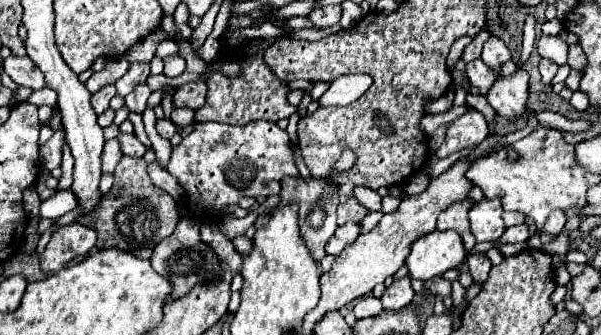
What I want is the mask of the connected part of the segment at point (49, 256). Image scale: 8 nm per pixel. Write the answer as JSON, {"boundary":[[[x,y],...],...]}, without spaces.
{"boundary":[[[79,223],[61,227],[53,233],[51,243],[40,257],[41,269],[46,273],[67,267],[69,261],[87,255],[97,241],[97,233],[91,227]]]}

